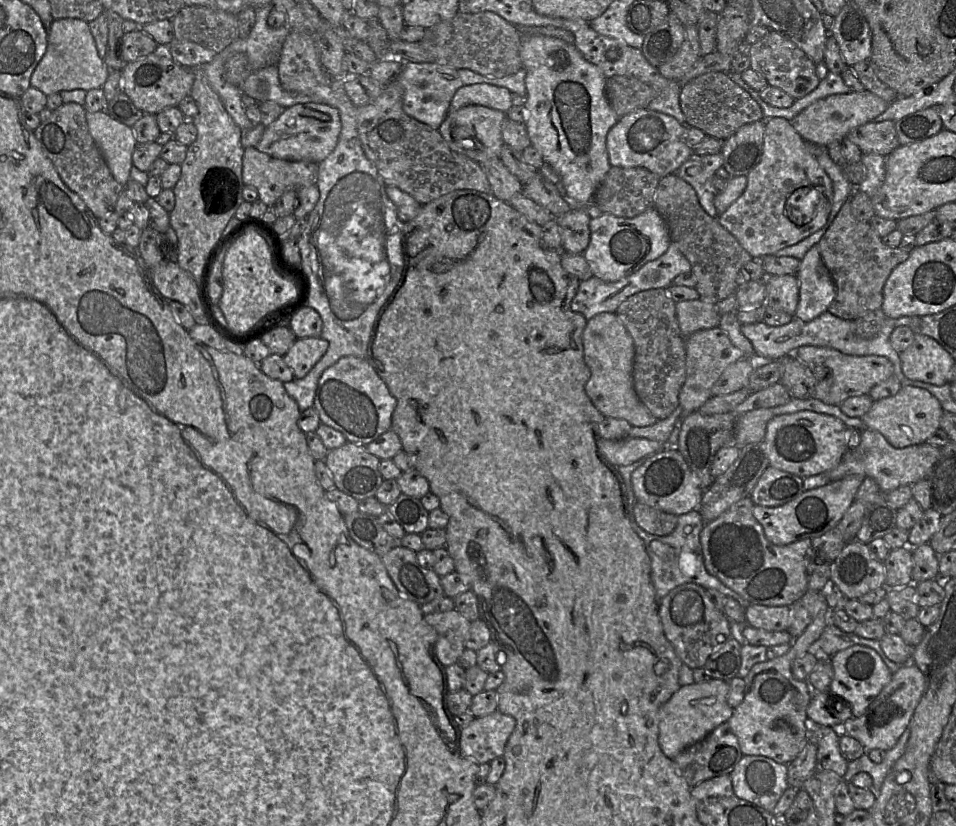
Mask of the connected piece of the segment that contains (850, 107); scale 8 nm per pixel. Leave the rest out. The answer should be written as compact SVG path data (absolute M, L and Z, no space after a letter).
M866 90L831 95L812 103L790 122L795 131L808 143L828 147L833 142L842 142L853 129L873 121L885 112L889 104Z

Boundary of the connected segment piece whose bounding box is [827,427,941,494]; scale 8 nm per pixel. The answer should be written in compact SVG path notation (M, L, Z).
M864 427L859 446L851 453L845 454L840 464L829 471L827 475L830 481L836 481L849 475L870 477L877 482L881 491L886 494L898 487L912 486L921 479L927 479L939 458L940 448L928 442L895 448L879 431Z

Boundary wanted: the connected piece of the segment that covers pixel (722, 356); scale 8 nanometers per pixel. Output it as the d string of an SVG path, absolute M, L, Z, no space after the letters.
M719 326L694 332L685 338L686 377L679 392L681 419L697 411L711 396L712 387L723 371L732 363L745 357Z

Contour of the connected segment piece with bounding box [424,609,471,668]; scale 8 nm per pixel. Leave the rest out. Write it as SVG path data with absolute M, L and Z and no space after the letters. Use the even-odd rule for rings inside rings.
M457 609L426 614L424 621L437 630L438 639L435 645L435 654L441 664L446 668L457 663L466 649L465 643L471 622Z

